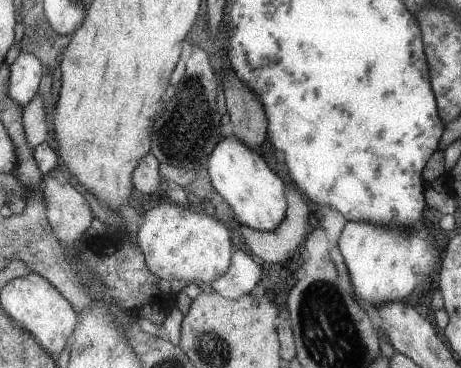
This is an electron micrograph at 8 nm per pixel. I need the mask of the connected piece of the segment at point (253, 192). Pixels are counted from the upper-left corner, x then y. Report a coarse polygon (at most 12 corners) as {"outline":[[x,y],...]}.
{"outline":[[220,138],[206,171],[240,225],[274,231],[282,181],[256,151]]}

